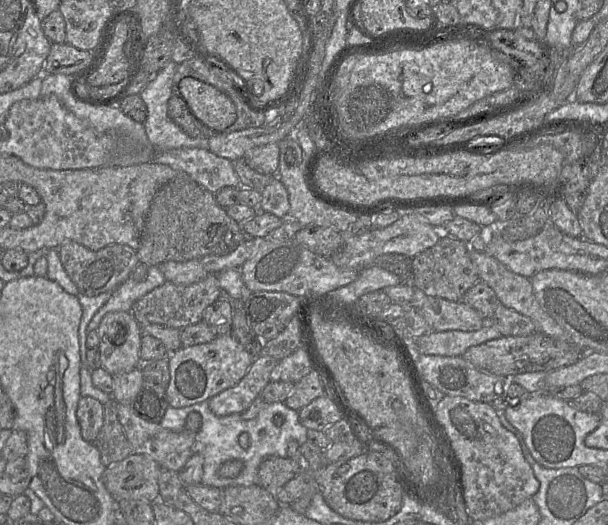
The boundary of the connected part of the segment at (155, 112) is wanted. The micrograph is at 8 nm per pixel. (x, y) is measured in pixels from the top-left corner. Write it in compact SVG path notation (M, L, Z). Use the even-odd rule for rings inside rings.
M169 60L139 93L147 107L147 118L143 123L146 134L157 151L208 149L208 138L189 136L168 115L168 101L173 95L176 67L177 63Z

